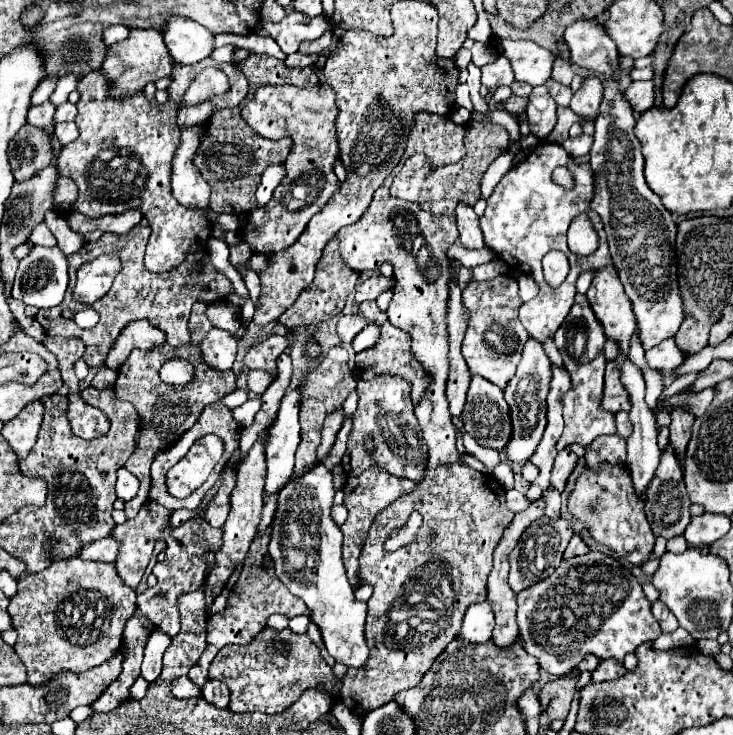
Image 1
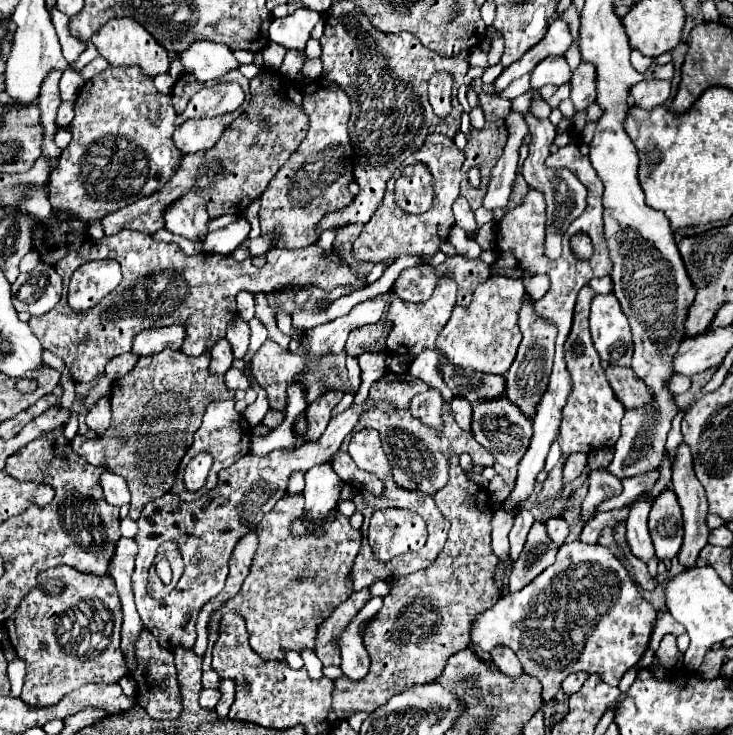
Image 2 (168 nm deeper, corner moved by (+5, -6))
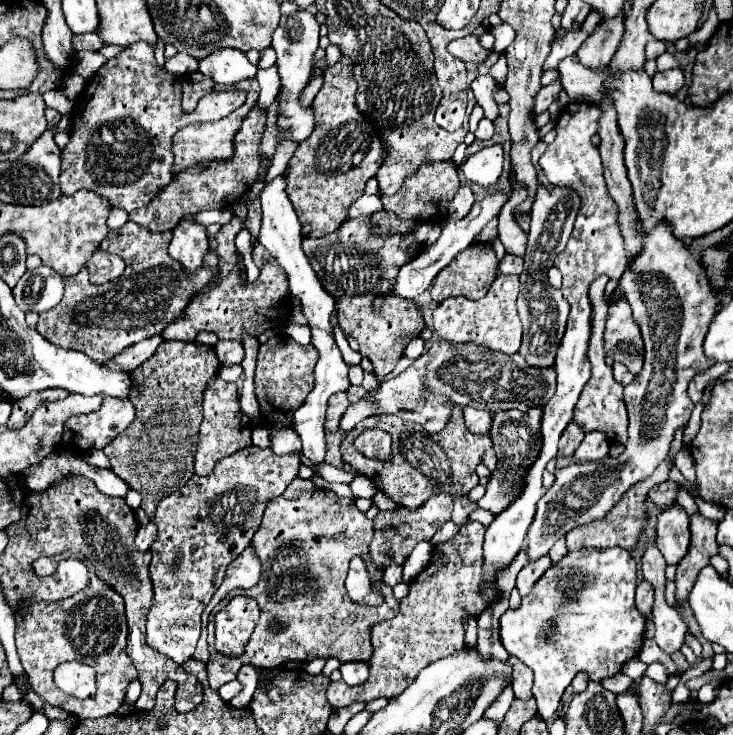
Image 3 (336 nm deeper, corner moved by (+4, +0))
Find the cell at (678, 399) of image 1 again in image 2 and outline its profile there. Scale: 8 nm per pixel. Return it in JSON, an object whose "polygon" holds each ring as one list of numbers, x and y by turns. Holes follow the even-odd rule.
{"polygon":[[608,366,606,376,614,388,616,398,624,404,624,408,640,408,640,406,650,404,652,392,640,378,636,378,632,368]]}

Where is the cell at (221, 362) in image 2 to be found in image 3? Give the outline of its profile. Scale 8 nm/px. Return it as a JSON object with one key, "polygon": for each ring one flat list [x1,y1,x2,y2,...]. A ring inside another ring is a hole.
{"polygon":[[219,340,215,346,215,352,223,366,239,364,243,360,243,346,239,340]]}

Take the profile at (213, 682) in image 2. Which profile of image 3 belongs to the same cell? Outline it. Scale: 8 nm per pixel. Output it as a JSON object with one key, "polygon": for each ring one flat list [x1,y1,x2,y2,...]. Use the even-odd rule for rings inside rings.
{"polygon":[[295,478,281,496,269,500,265,514,263,514,263,522,253,536,253,546,255,546,257,556,263,566,261,580,257,582,257,586,243,590,245,596,259,600,261,618,251,634,251,640,249,640,249,646,245,648,245,654,237,660,231,660,231,658,217,654,213,648,213,616,215,616,215,612,211,612,211,616,209,616,209,642,211,642,209,652,211,652,211,656,207,662,209,686,217,690,221,684,235,680,239,668,247,662,253,666,259,666,259,668,275,668,275,666,281,666,289,660,309,662,313,658,329,658,329,656,335,656,341,662,369,660,373,626,383,620,391,620,391,614,397,614,397,604,399,604,393,598,392,588,380,583,383,572,377,568,373,568,373,572,369,572,369,576,375,580,373,588,382,592,384,596,385,600,382,604,379,606,355,604,345,590,345,578,347,578,351,558,361,556,367,567,374,567,369,556,371,536,373,536,373,522,367,520,365,514,355,508,351,498,339,498,331,490,317,488,311,480],[273,620,277,620,281,624,281,630,271,628]]}

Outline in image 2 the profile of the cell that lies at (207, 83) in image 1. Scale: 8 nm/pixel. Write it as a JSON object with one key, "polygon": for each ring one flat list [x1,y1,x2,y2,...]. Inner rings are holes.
{"polygon":[[108,66,104,72,96,74,96,78,86,80,76,98,76,106,74,106,76,116,74,116,74,124,70,124,72,140,62,150,58,168,50,174,50,182,48,182,52,208,72,210,76,216,90,222,116,212,118,208,126,206,126,202,136,202,142,196,150,196,158,192,168,182,168,178,176,172,182,160,180,150,176,150,172,142,172,134,176,126,180,126,180,122,186,122,190,118,214,118,214,116,232,112,240,108,242,102,244,102,244,92,240,84,218,82,194,94,194,98,186,106,186,112,176,114,172,108,170,94,160,94,154,88,152,78,148,78,146,74,140,74,138,66,126,66,126,68]]}

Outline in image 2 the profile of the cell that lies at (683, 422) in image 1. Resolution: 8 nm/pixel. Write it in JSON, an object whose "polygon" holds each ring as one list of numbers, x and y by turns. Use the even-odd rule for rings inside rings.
{"polygon":[[682,444,678,448,678,458,676,458,674,468,672,468,672,490,678,496,678,502,680,502,680,508,682,508,682,516,684,516,684,544,682,544,682,550,678,554,678,562,684,568,694,568,696,562,698,562,700,550,708,544,710,528,706,526,706,516,708,516,706,494,704,494,704,488,700,486,694,470,692,470,692,454,690,454,686,444]]}

